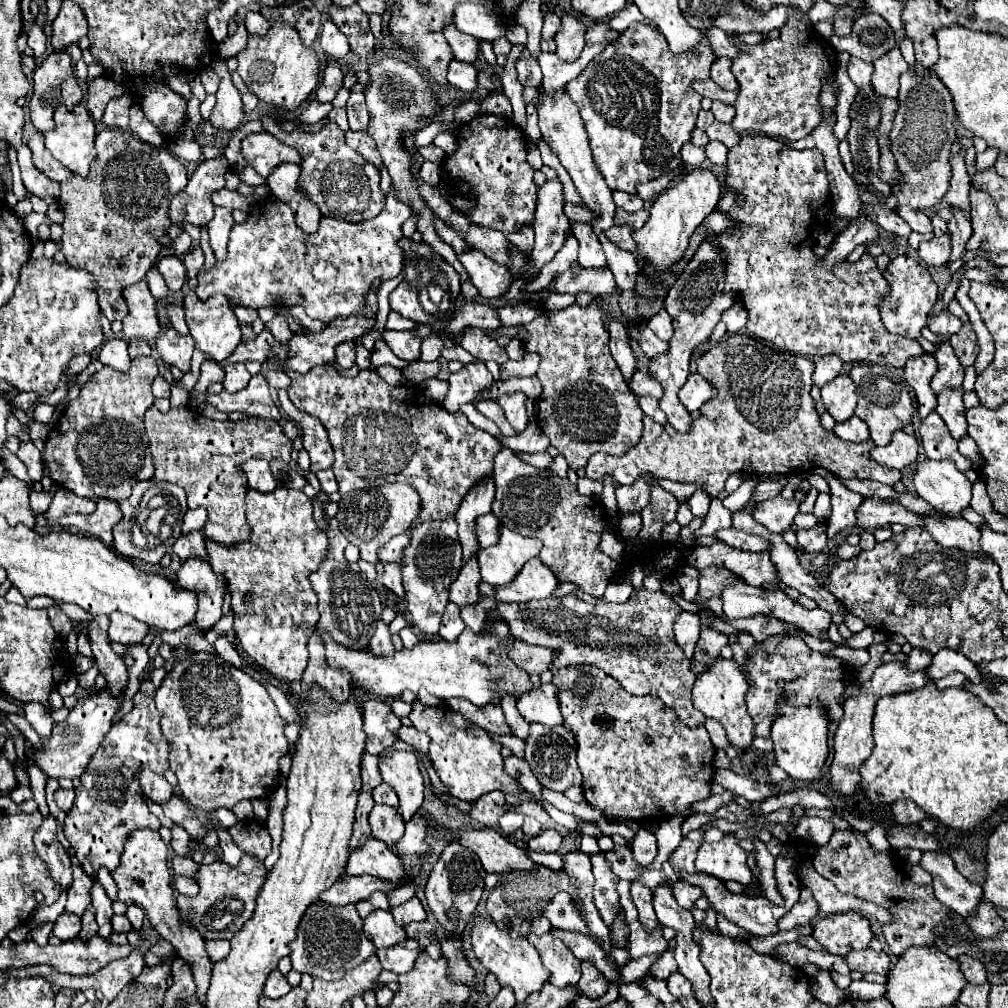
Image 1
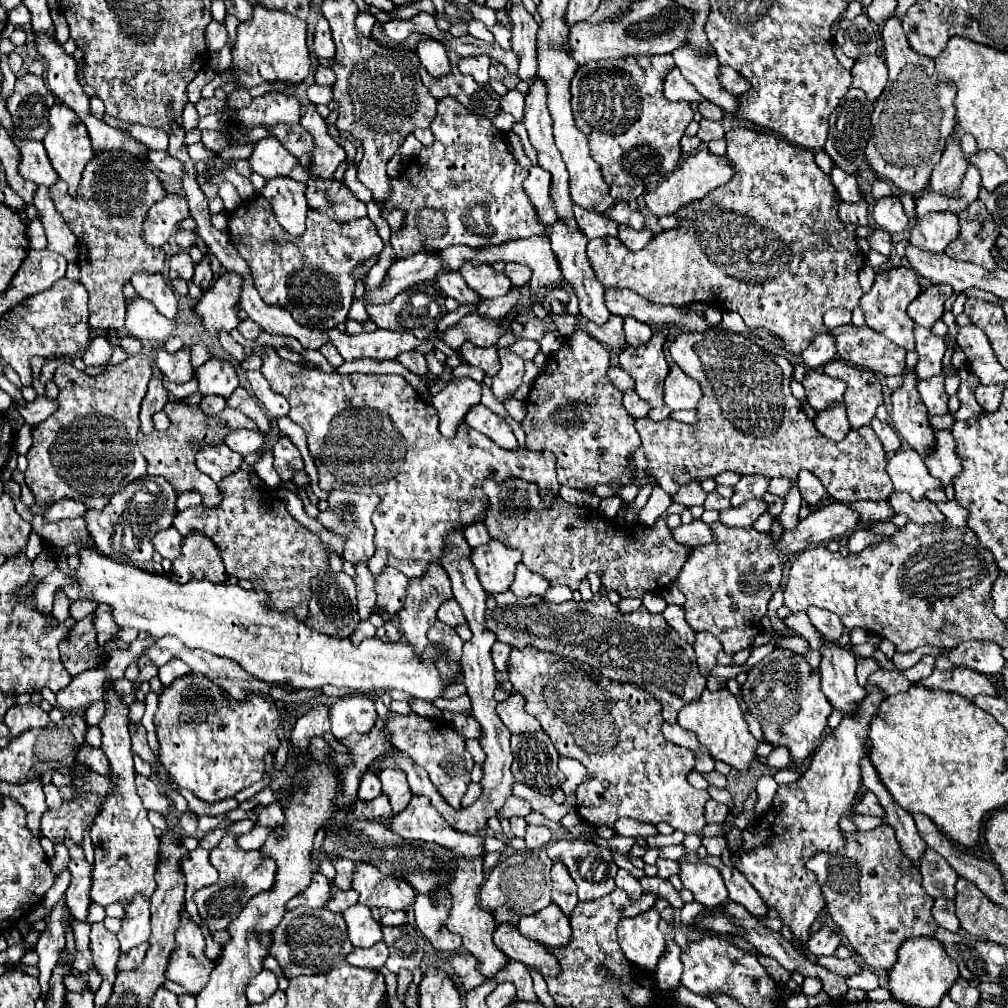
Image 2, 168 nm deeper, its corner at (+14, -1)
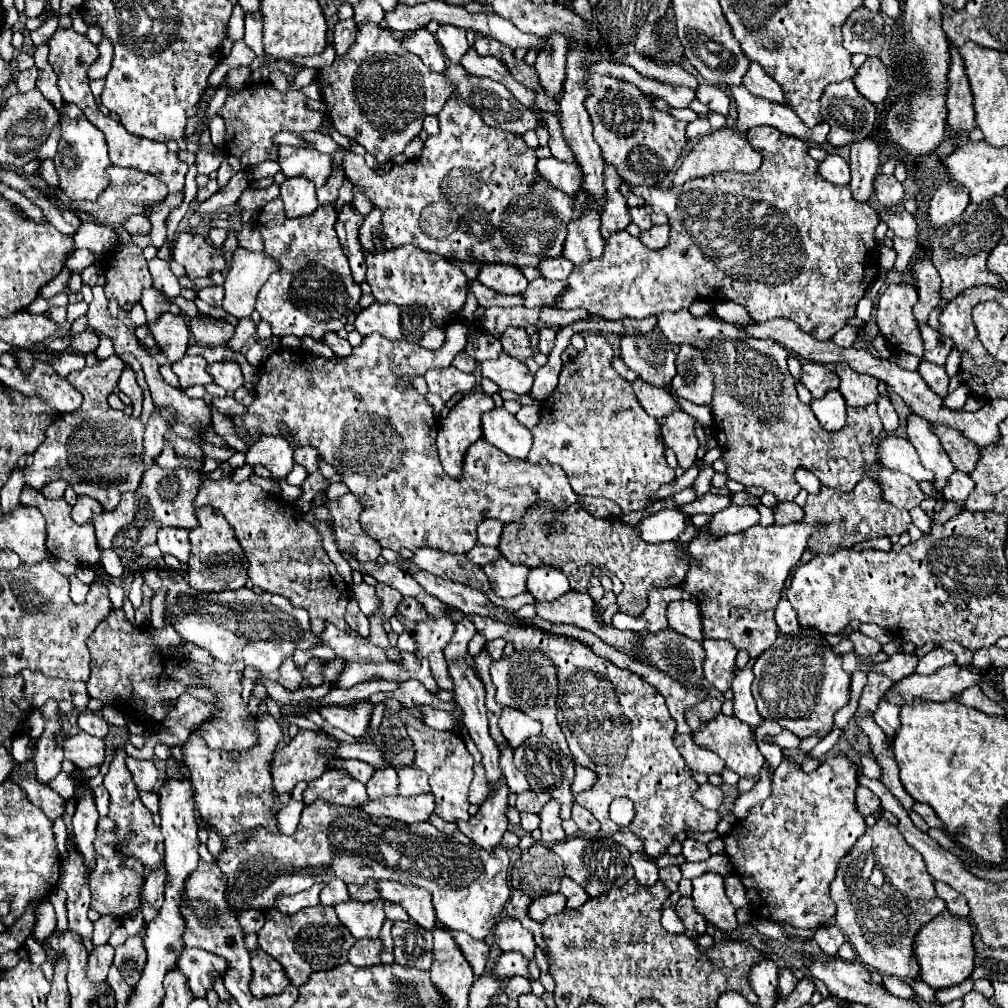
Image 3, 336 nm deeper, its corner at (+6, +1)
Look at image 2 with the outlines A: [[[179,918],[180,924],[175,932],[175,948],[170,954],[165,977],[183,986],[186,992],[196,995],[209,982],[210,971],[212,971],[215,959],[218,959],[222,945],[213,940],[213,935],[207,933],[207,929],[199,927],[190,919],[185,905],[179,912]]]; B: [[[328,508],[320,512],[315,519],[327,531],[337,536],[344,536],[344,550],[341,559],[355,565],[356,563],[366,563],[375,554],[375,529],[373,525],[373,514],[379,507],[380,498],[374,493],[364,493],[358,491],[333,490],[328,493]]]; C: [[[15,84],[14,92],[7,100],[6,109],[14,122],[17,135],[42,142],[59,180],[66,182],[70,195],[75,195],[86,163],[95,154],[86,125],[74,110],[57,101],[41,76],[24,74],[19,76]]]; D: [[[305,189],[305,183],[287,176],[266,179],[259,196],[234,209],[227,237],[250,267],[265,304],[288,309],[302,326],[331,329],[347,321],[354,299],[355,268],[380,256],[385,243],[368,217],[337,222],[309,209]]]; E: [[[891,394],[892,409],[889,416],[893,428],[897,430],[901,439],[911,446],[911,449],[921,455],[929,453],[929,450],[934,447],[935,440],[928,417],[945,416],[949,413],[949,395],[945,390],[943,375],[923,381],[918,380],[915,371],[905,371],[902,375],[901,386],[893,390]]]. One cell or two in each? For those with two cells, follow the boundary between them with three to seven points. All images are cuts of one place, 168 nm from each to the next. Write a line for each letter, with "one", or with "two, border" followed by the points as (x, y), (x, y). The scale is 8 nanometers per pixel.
A: two, border (202, 928), (200, 930), (205, 942), (205, 954), (213, 961)
B: one
C: two, border (58, 102), (48, 110), (48, 129), (42, 140)
D: two, border (259, 195), (270, 204), (278, 223), (293, 235), (301, 234), (305, 229), (309, 209)
E: two, border (918, 380), (916, 385), (917, 392), (929, 416)

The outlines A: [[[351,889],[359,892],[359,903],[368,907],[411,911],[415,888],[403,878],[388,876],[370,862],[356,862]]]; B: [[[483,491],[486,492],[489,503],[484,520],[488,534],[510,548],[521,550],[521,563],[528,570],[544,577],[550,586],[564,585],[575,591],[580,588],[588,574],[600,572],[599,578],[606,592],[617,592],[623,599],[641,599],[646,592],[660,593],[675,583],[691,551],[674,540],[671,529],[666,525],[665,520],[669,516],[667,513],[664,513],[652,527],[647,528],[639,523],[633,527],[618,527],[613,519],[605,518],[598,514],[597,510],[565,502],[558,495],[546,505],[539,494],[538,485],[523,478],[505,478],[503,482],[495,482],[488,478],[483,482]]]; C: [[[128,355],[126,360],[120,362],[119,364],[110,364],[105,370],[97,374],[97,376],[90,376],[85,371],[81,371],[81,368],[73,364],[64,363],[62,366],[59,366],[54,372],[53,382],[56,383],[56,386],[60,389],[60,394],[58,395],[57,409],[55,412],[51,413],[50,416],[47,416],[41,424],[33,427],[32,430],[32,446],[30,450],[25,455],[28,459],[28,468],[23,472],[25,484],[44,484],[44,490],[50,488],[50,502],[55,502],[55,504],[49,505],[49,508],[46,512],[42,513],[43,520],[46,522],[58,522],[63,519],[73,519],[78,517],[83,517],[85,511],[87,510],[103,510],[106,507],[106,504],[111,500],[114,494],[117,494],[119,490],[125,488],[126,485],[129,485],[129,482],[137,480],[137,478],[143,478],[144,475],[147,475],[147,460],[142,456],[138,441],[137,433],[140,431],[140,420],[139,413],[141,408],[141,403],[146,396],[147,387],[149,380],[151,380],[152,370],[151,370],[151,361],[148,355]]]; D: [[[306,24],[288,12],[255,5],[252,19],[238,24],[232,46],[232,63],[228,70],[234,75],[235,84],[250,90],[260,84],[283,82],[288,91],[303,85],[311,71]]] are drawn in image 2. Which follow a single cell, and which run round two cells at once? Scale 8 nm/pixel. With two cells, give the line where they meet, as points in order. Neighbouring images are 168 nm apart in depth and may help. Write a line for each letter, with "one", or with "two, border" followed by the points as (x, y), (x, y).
A: one
B: one
C: two, border (55, 502), (64, 497), (70, 497), (78, 500), (85, 510)
D: one

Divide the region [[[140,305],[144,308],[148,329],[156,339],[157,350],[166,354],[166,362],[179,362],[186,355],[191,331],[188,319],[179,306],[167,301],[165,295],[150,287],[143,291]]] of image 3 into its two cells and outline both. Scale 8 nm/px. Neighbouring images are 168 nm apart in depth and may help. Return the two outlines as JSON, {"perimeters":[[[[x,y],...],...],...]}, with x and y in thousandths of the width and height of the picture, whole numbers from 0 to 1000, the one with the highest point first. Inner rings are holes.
{"perimeters":[[[[153,285],[146,286],[142,289],[139,303],[143,306],[146,320],[149,321],[155,319],[164,311],[169,310],[169,312],[173,313],[180,311],[178,304],[166,299],[164,293]]],[[[164,311],[151,321],[145,320],[155,336],[156,347],[165,351],[165,359],[178,359],[185,352],[188,343],[189,328],[187,316],[179,311],[178,313]]]]}

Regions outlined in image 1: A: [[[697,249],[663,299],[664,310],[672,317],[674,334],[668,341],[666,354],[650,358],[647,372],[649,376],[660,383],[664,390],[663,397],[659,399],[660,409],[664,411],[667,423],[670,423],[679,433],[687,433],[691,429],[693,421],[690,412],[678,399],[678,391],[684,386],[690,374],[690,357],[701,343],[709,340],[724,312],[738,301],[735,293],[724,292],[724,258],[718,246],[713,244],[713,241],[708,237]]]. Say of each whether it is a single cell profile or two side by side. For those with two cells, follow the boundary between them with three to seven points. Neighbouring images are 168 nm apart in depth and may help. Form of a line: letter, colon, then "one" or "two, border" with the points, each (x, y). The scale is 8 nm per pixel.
A: one

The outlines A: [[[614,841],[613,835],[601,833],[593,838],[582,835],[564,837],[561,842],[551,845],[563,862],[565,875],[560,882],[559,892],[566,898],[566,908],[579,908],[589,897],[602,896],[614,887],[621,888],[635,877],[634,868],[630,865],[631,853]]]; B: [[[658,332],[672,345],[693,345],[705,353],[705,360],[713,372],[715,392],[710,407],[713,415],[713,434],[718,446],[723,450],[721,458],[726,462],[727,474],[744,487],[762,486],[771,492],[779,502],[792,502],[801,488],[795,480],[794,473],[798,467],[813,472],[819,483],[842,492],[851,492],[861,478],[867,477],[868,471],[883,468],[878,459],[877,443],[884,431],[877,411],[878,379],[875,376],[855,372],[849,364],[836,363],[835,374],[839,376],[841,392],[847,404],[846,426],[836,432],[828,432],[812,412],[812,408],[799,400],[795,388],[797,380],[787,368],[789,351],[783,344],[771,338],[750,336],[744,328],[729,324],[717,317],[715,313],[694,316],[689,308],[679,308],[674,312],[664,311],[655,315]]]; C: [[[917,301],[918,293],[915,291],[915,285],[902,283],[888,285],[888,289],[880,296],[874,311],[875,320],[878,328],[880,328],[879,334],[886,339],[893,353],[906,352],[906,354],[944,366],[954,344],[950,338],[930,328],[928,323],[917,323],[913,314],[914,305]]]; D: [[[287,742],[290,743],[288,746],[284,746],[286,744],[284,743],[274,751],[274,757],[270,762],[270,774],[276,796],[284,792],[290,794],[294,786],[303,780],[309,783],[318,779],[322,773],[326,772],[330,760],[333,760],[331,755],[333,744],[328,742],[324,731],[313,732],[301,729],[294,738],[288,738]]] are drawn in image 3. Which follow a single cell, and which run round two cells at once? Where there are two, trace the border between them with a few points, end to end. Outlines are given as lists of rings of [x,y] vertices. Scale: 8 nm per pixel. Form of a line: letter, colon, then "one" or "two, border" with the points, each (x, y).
A: two, border (565, 875), (577, 883), (589, 896)
B: two, border (875, 403), (872, 400), (863, 406), (847, 406)
C: two, border (917, 323), (923, 346), (923, 358)
D: one

